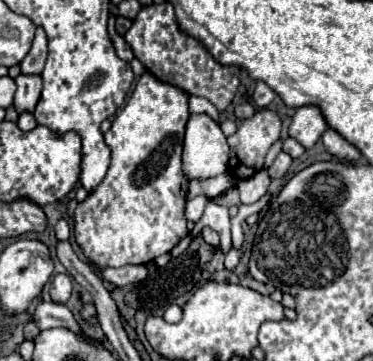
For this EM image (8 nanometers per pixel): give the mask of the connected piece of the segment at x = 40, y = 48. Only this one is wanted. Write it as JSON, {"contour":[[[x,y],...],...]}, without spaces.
{"contour":[[[38,27],[36,37],[34,37],[34,43],[32,43],[32,49],[26,55],[26,59],[20,63],[22,73],[24,75],[40,75],[42,69],[44,69],[46,57],[48,57],[48,39],[46,39],[44,29]]]}

